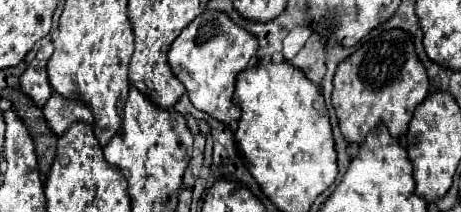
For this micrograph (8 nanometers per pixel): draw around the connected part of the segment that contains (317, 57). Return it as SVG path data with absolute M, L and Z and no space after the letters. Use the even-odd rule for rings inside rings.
M311 35L305 47L291 59L291 63L305 71L305 75L319 85L325 75L325 43L321 41L321 37Z

